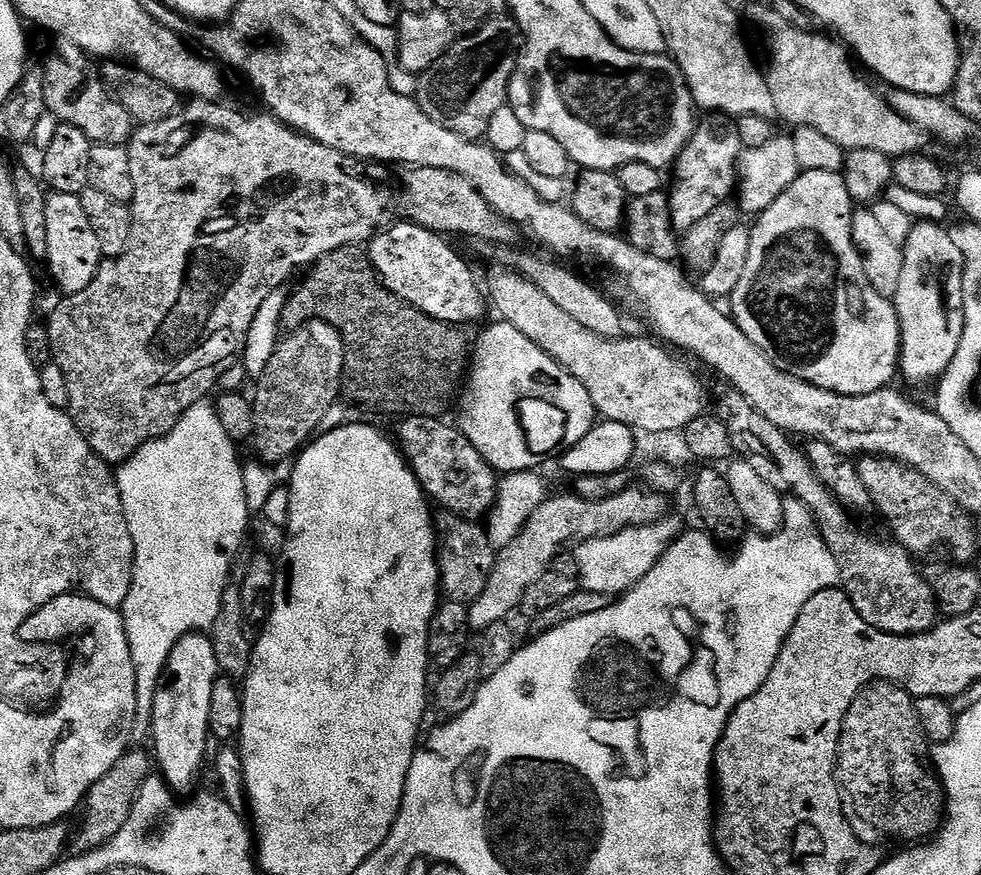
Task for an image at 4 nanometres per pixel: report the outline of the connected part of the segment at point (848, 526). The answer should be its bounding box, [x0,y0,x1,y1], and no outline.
[714,390,936,636]

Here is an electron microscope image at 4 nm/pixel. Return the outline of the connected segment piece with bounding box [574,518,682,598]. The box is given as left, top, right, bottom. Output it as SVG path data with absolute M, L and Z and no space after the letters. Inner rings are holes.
M673 518L656 520L653 524L643 524L622 530L613 536L596 536L593 540L585 540L574 548L574 555L578 566L580 567L580 583L587 591L606 594L608 597L615 597L617 594L623 594L628 589L634 587L662 558L662 554L668 552L668 547L676 541L677 536L681 535L682 527Z

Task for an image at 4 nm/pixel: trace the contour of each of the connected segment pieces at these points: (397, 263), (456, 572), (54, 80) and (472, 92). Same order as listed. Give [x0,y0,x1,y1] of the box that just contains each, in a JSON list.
[[366,222,486,326],[434,510,498,606],[43,40,136,145],[414,14,524,141]]

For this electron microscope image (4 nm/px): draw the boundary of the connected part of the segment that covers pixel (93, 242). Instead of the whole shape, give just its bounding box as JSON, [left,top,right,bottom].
[46,191,105,296]

